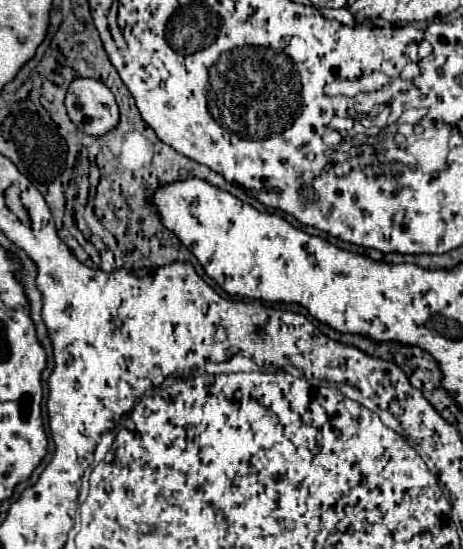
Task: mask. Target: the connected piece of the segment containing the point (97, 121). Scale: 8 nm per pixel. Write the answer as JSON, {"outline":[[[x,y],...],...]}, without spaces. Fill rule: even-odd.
{"outline":[[[93,78],[73,80],[65,106],[73,124],[89,136],[103,136],[119,124],[119,108],[113,92]]]}

